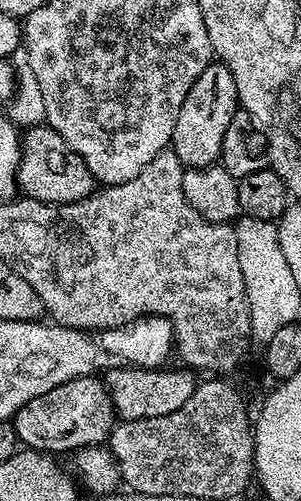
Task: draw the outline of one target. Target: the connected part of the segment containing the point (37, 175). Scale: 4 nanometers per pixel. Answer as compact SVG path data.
M48 125L27 129L21 135L22 159L18 165L16 186L25 197L35 198L38 202L61 204L63 202L79 202L95 193L96 183L92 172L88 172L88 164L68 144L64 144L64 136L60 136Z

